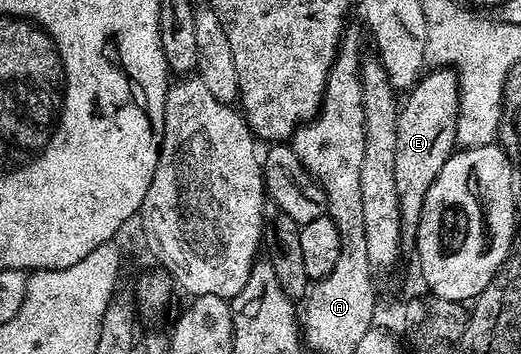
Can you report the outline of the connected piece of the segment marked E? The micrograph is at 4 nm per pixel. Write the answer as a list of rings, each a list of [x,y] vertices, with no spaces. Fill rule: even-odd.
[[[448,67],[427,70],[410,88],[405,99],[406,104],[403,102],[397,108],[395,181],[401,207],[402,234],[409,237],[415,234],[424,197],[428,197],[432,181],[436,181],[440,169],[444,169],[448,157],[456,150],[458,72]]]

